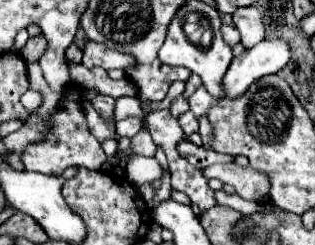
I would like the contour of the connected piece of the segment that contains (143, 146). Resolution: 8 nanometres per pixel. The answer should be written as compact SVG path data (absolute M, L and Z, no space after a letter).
M143 108L143 126L141 126L141 130L131 138L131 148L133 148L133 152L143 154L143 156L155 156L155 142L151 140L151 134L147 132L147 124L145 124L145 118L147 118L149 112L151 112L151 108Z

